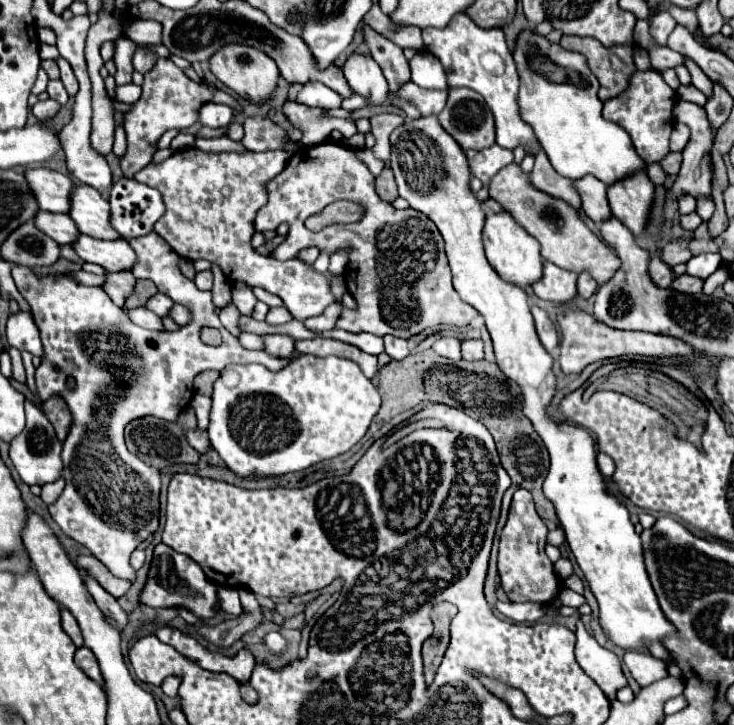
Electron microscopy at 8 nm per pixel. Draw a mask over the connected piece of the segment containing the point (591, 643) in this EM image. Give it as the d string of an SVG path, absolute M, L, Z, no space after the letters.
M577 622L575 658L585 674L597 682L597 686L605 692L609 700L615 698L619 686L627 684L619 658L611 650L599 646L599 642L585 630L581 622Z

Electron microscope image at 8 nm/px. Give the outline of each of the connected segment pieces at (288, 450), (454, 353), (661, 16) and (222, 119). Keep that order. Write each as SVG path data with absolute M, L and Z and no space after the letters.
M293 352L289 364L277 372L265 368L263 364L247 364L247 366L229 366L221 372L221 376L215 380L213 384L213 406L211 406L211 414L209 414L209 442L211 446L217 450L217 454L223 458L223 462L241 478L245 476L273 476L273 474L287 474L287 472L297 472L303 468L309 468L315 462L321 462L325 458L335 458L343 452L347 452L351 446L355 446L367 432L373 416L377 414L379 406L381 406L381 398L379 392L375 388L375 384L361 372L361 368L357 364L353 364L347 358L337 358L337 356L327 356L327 358L317 358L313 354L303 354L303 352Z
M441 336L435 344L433 350L445 358L449 358L451 362L457 362L461 358L461 348L459 348L459 340L451 338L451 336Z
M659 12L651 18L651 34L659 44L667 44L667 38L675 26L677 22L667 12Z
M205 104L199 112L199 124L209 126L209 128L225 128L233 120L233 110L225 104Z

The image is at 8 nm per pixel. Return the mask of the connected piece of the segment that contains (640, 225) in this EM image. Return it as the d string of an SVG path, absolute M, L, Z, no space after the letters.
M645 172L629 176L607 190L613 216L619 218L635 236L645 234L649 212L653 206L655 184Z

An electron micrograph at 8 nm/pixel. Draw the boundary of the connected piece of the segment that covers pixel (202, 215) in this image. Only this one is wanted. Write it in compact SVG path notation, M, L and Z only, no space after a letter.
M185 148L173 152L161 164L149 164L137 172L137 182L143 182L161 192L165 202L165 214L155 224L155 232L183 258L205 258L221 266L231 280L243 280L251 288L259 286L271 294L277 294L285 308L297 320L305 320L321 314L327 306L337 302L331 292L331 284L341 274L317 272L311 264L291 258L279 262L271 256L261 256L251 248L251 236L255 232L255 212L267 202L267 180L281 174L289 154L283 150L267 152L201 152L197 148Z

